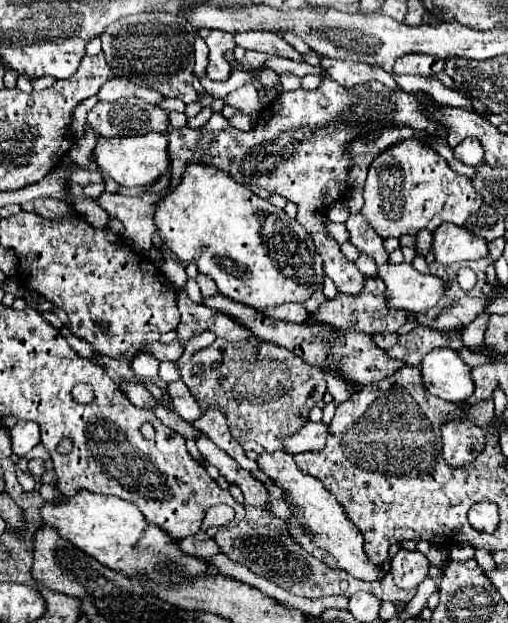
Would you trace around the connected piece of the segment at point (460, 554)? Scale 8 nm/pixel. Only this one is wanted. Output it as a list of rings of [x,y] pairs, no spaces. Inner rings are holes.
[[[458,544],[458,546],[454,546],[452,548],[452,560],[470,560],[470,558],[474,558],[474,552],[476,552],[476,548],[474,546],[470,546],[470,544]]]

